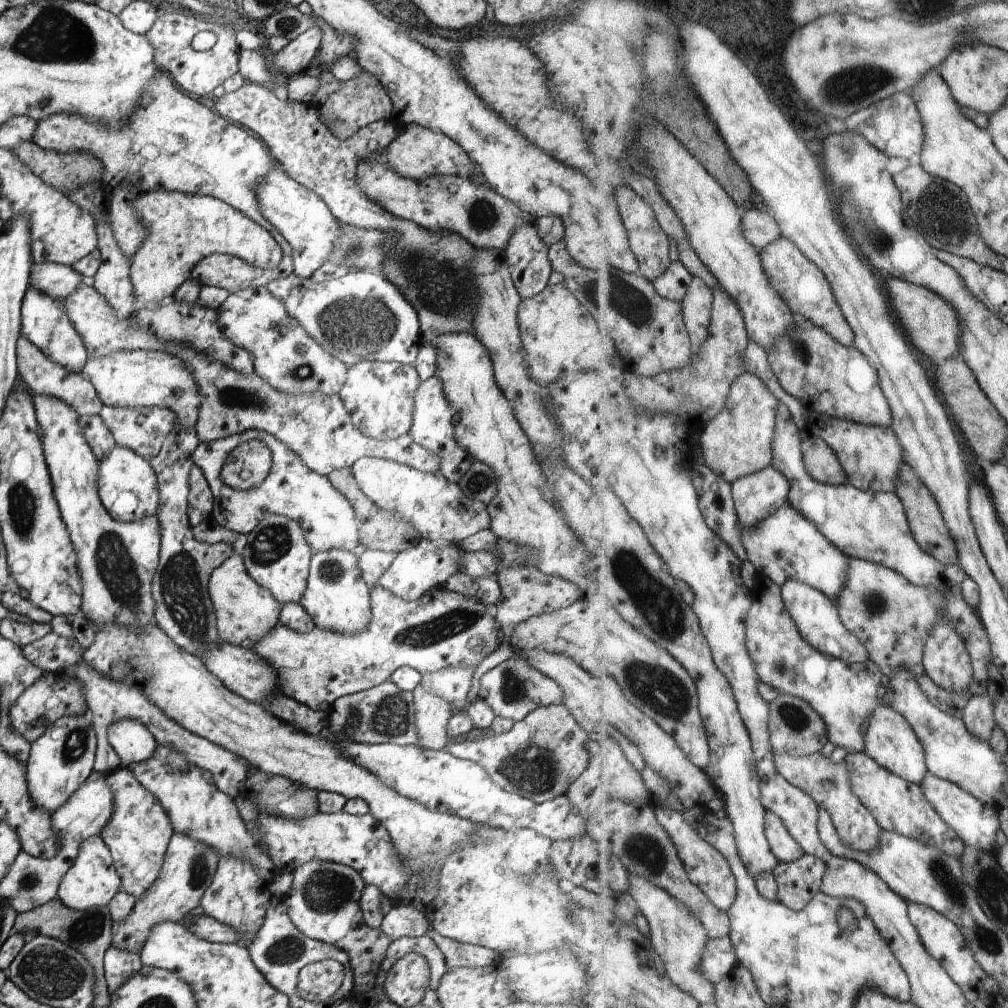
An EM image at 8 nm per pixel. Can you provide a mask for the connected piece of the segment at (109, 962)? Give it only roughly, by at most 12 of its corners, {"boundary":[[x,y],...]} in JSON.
{"boundary":[[110,946],[103,958],[111,996],[143,967],[140,953]]}

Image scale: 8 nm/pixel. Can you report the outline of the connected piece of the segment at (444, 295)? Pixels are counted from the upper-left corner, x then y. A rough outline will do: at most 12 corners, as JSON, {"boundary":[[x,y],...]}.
{"boundary":[[246,80],[213,109],[265,142],[342,225],[381,230],[382,274],[424,342],[474,334],[474,246],[393,217],[315,106]]}

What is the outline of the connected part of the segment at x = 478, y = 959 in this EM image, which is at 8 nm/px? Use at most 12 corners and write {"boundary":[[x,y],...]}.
{"boundary":[[436,931],[427,934],[448,969],[487,968],[502,956],[491,948],[463,943]]}

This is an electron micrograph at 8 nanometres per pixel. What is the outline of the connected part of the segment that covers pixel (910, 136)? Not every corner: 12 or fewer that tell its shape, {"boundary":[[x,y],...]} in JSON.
{"boundary":[[902,91],[851,116],[893,158],[916,156],[927,141],[912,92]]}

